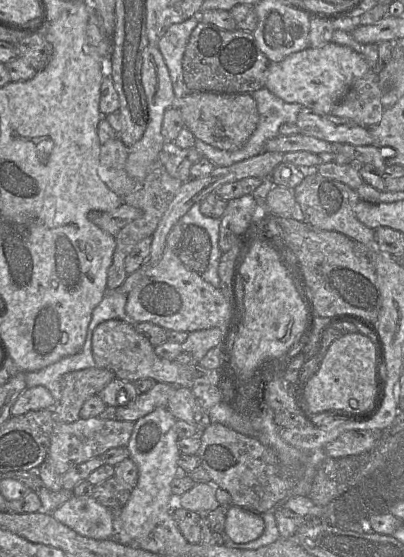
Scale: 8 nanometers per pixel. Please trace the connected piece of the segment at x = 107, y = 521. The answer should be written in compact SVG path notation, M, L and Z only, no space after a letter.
M73 496L56 508L52 516L78 534L96 539L115 538L118 527L118 514L98 503L91 497Z

